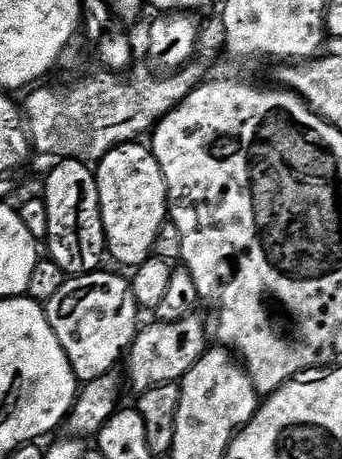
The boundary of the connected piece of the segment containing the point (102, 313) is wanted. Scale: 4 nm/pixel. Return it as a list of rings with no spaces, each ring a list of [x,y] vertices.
[[[102,272],[71,276],[44,305],[52,331],[56,331],[56,339],[60,339],[60,347],[68,355],[74,375],[82,383],[105,378],[105,373],[129,354],[140,332],[140,310],[131,282],[118,273]]]

